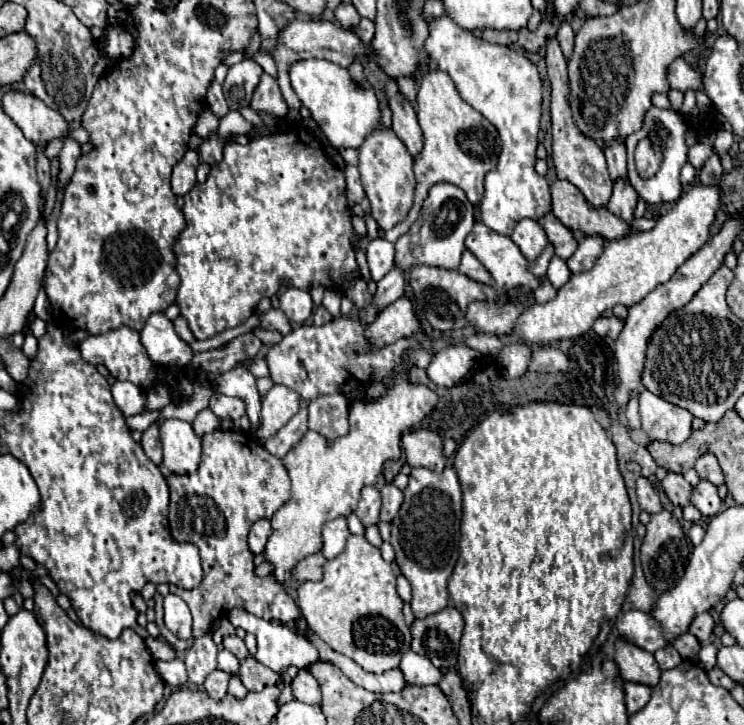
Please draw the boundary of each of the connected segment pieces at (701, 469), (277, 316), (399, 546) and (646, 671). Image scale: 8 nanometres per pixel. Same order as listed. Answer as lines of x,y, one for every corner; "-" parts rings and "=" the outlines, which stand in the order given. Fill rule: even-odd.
704,454
704,456
700,456
694,468
696,468
696,472
698,472
698,476
700,476
702,480
712,482
714,486
720,486
720,484
726,482
726,480
724,480
724,472
722,472
722,468
720,468
720,464
718,464
718,460
716,460
714,454
=
272,308
266,314
260,314
260,328
268,328
268,330
276,330
282,336
286,336
292,328
288,318
284,316
284,312
280,308
=
412,468
410,482
404,490
404,502
400,512
392,520
392,546
396,552
396,562
410,582
412,588
412,610
416,618
426,618
448,606
448,578
458,560
458,542
460,542
460,518
462,518
462,490
454,468
444,468
442,474
436,474
428,468
=
622,636
614,642
616,654
614,662
620,668
620,678
626,682
640,682
648,686
656,686
660,680
660,668
654,660
652,652
644,652
642,648
636,648
636,644
628,644

